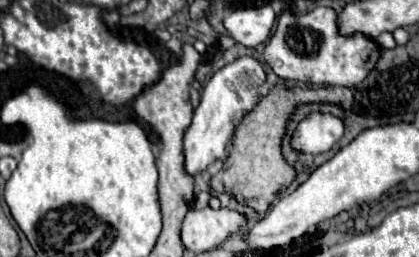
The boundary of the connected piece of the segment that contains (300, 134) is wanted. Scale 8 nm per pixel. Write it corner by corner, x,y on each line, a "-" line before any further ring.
312,113
312,115
306,115
298,123
298,127
290,139
290,145
298,153
318,155
318,153
326,153
328,149
332,149
332,145
342,135
344,135
342,119
338,119
330,113
328,115

